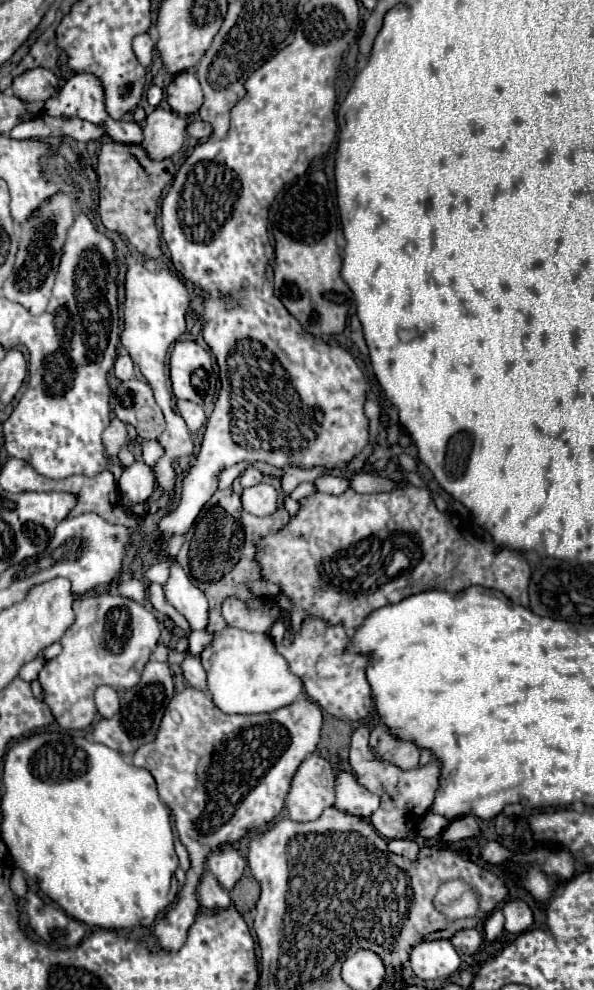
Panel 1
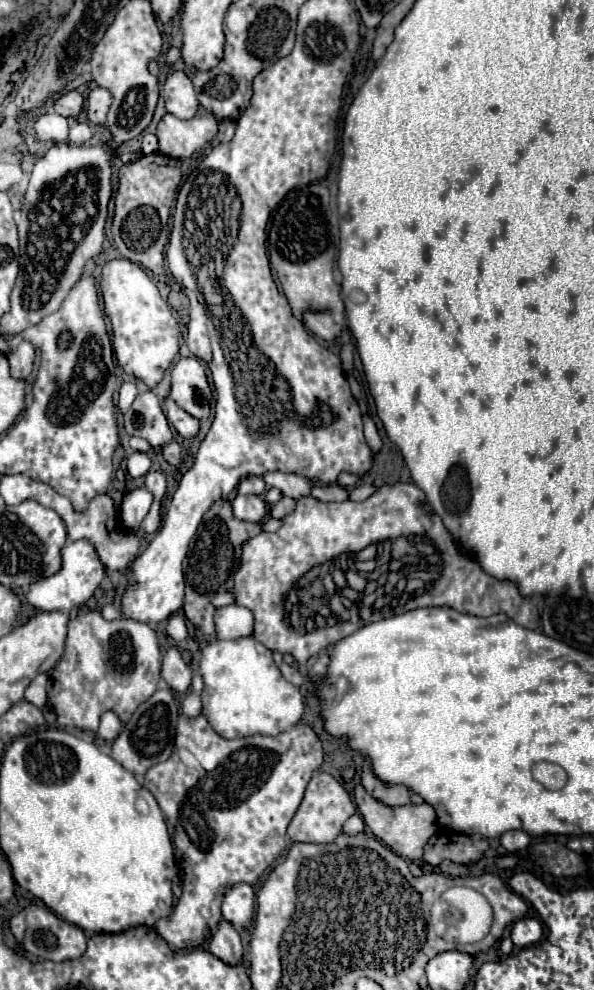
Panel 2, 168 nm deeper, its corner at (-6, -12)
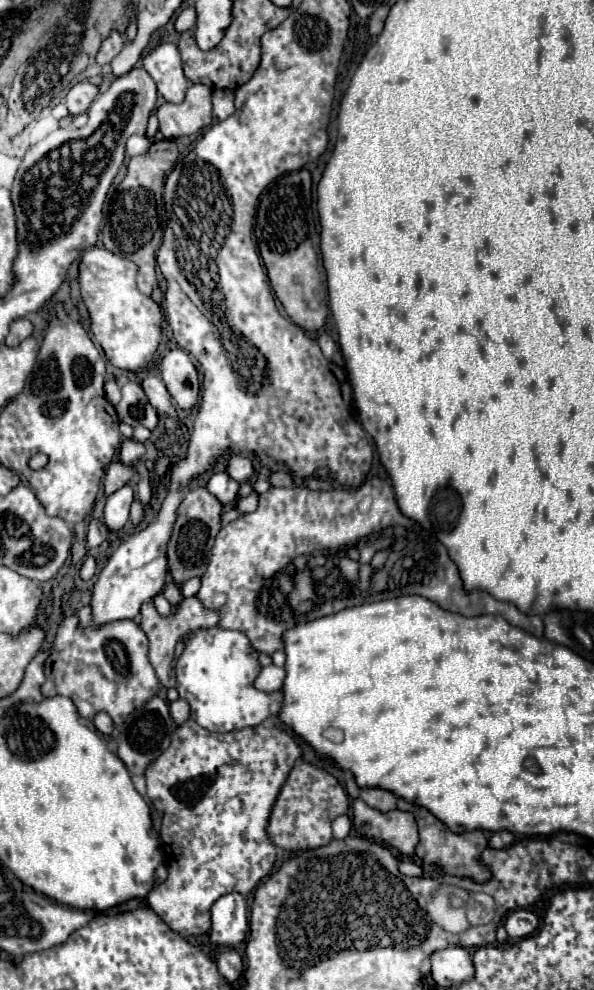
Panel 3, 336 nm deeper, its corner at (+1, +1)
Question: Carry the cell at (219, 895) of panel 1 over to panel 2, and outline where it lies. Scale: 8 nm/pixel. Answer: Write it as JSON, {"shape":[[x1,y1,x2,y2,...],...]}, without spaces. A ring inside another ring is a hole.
{"shape":[[221,922,209,942,209,952,229,966,239,966,243,962,239,932,229,922]]}

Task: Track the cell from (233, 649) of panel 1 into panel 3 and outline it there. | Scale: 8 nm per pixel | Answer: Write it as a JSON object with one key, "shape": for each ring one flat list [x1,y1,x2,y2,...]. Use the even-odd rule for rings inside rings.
{"shape":[[208,627,190,633,184,643,184,653,176,661,176,689,180,697,190,703,190,717,196,719,198,725,208,731,228,733,260,725,268,717,278,717,284,695,280,691,260,693,254,687,256,673,260,673,262,669,258,661,260,653,252,649,252,643,248,641,248,637,244,637,244,633]]}

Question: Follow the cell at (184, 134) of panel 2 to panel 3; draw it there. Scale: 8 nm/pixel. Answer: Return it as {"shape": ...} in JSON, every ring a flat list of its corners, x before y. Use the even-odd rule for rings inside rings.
{"shape":[[192,85,180,105,164,103,156,109,160,133,164,139,178,139,198,133,212,123,212,89,206,85]]}

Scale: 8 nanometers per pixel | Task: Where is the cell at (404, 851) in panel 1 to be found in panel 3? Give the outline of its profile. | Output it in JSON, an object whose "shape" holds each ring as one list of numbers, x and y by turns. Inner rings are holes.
{"shape":[[404,859,404,861,400,863,400,873,420,877,420,875,422,875,422,865,418,865,418,863,412,861,412,859]]}

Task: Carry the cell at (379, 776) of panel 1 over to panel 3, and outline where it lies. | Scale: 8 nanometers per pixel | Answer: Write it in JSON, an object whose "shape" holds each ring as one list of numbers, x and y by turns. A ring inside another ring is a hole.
{"shape":[[360,799,352,801,352,813,352,823,358,835,378,839,388,847,396,847,402,855,414,855,418,845,418,829,412,813,400,809,392,809,392,813,380,813,378,809,364,805]]}

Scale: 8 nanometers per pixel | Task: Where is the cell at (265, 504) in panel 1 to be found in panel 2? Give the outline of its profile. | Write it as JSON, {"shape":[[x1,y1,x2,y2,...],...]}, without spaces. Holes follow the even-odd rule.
{"shape":[[237,494,231,502,233,514,245,522,261,522,267,516,267,504,261,496,241,496]]}

